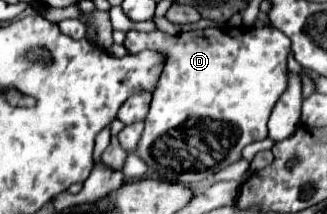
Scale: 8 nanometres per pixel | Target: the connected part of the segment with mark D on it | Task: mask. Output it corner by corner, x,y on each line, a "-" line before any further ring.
206,28
170,36
160,30
126,32
124,46
129,54
149,49
166,52
164,72
154,88
146,128
142,132
136,154
148,164
152,174
164,176
166,182
190,186
206,178
208,172
218,172
236,160
244,146
264,140
268,136
268,118
288,86
286,56
290,52
290,38
280,30
266,28

